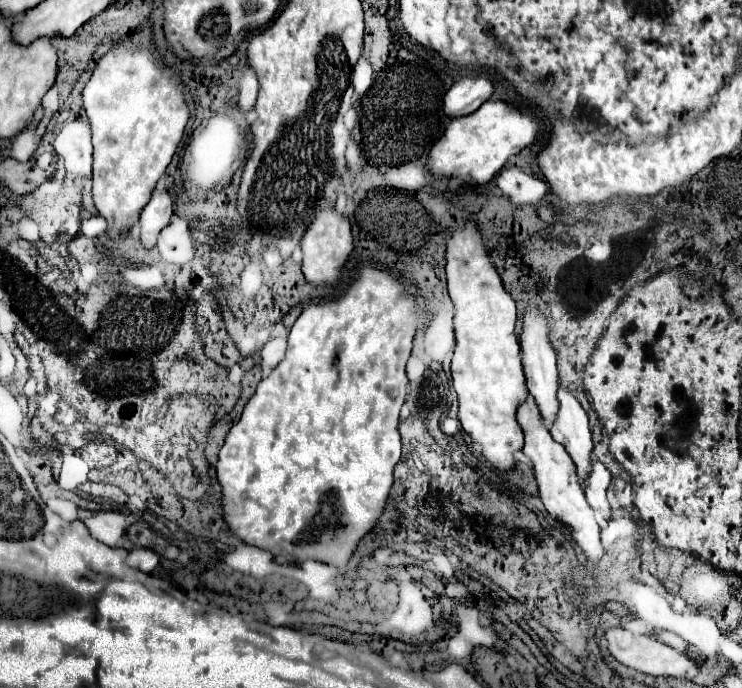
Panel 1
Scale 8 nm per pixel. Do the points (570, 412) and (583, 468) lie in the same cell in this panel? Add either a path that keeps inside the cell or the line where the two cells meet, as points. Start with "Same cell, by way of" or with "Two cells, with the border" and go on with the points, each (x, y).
Same cell, by way of (574, 440)

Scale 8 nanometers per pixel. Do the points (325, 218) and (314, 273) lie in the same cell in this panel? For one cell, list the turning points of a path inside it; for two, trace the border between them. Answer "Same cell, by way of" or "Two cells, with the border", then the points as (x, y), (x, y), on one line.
Same cell, by way of (331, 247)

